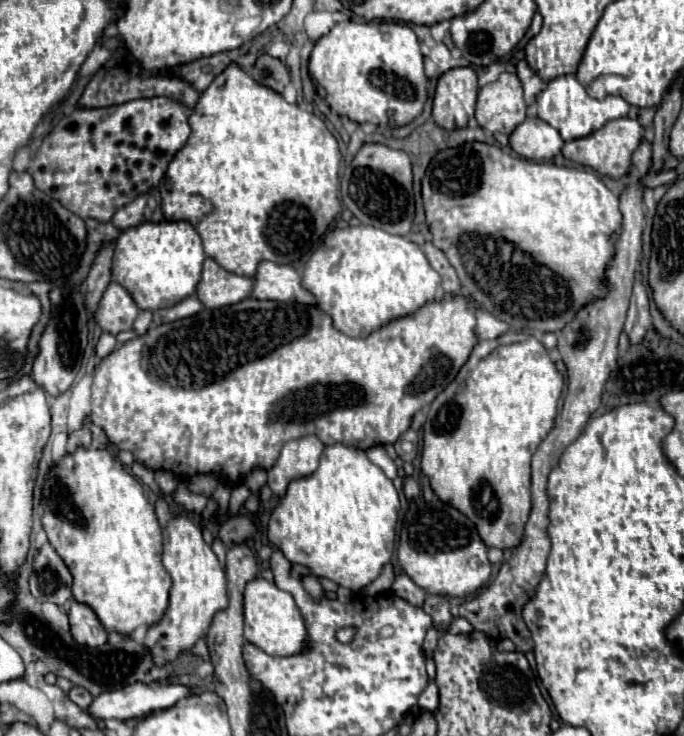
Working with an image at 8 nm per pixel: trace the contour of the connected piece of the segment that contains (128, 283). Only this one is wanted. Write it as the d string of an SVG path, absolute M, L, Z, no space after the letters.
M142 222L118 236L112 280L122 284L142 310L170 308L196 290L204 258L202 240L190 222Z

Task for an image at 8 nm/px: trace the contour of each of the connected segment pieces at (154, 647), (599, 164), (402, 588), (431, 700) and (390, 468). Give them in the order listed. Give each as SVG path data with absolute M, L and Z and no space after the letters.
M174 514L172 520L164 528L164 552L162 562L168 574L172 576L170 602L164 616L150 626L144 644L150 648L156 664L164 664L174 660L180 652L190 650L194 642L208 630L212 616L226 608L226 576L214 554L214 550L204 542L202 528L188 514Z
M632 118L610 120L600 130L588 134L584 138L576 138L576 140L564 142L562 156L568 158L568 160L578 162L582 166L590 166L590 168L594 168L600 174L606 174L606 176L612 176L612 178L622 178L624 174L628 174L630 156L638 148L638 144L642 140L642 134L644 134L644 128Z
M406 574L396 576L396 580L394 580L394 584L392 584L392 592L394 592L396 596L408 600L408 602L414 604L414 606L422 606L422 604L424 604L424 596L426 596L426 592L424 592L420 586L416 586L416 584L412 582L412 578L406 576Z
M428 680L426 688L422 690L422 694L418 698L418 706L422 710L430 710L430 712L434 712L438 708L438 686L434 680Z
M374 446L374 448L366 450L366 452L368 452L368 458L370 458L376 466L380 466L382 472L384 472L390 480L396 478L396 464L394 464L394 460L386 454L386 450L384 450L382 446Z

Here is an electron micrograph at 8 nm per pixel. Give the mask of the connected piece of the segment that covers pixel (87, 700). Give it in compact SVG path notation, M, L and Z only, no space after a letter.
M72 686L72 690L68 692L68 698L70 698L72 702L76 702L80 708L88 708L88 706L92 704L90 692L88 692L86 688L82 688L82 686Z

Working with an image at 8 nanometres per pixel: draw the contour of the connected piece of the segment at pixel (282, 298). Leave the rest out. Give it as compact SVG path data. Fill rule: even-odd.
M270 260L260 262L250 296L256 300L316 304L316 298L300 286L300 276L292 266L274 264Z

